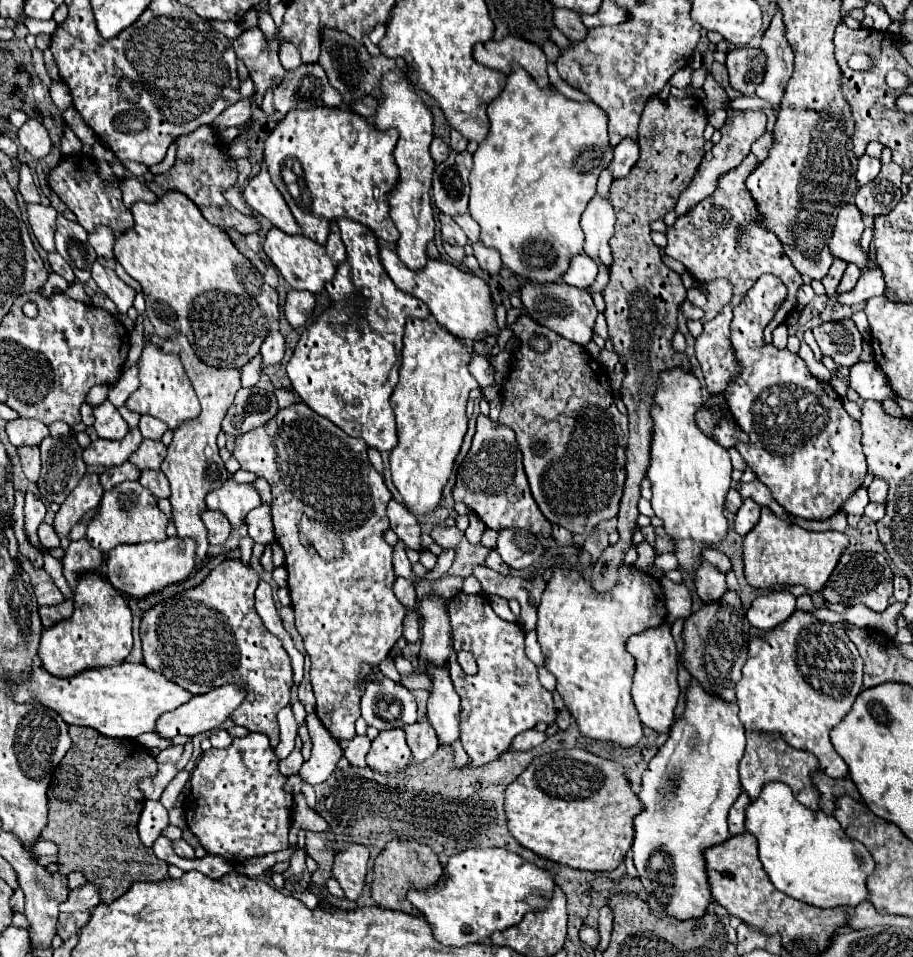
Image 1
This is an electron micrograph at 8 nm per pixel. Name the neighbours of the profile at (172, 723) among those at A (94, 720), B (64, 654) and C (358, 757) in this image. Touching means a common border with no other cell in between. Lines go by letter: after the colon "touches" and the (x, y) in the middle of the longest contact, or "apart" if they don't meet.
A: touches (170, 711)
B: apart
C: apart

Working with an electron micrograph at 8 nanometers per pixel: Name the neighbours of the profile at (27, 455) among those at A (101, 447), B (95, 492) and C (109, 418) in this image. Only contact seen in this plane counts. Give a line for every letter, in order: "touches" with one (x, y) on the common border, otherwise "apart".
A: apart
B: apart
C: apart

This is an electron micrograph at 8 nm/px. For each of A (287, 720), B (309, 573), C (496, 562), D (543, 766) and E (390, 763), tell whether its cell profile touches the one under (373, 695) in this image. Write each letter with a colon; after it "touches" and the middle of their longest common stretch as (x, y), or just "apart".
A: apart
B: touches (359, 701)
C: apart
D: apart
E: touches (391, 728)

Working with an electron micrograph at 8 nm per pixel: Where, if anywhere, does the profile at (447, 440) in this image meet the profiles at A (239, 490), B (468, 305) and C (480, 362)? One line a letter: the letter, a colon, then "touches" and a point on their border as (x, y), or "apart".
A: apart
B: touches (449, 331)
C: touches (470, 371)

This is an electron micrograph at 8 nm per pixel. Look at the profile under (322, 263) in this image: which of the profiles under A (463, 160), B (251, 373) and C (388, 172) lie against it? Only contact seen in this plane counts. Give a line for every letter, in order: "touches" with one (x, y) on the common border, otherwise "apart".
A: apart
B: apart
C: touches (316, 241)

